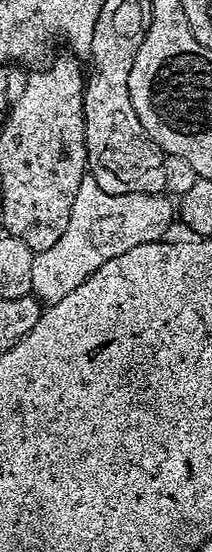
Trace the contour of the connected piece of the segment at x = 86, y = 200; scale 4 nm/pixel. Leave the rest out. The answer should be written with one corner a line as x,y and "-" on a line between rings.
86,174
80,180
70,218
53,246
32,255
30,280
31,293
41,303
53,304
81,285
98,266
134,246
161,239
164,231
174,224
174,204
167,195
151,192
127,192
115,196
104,192

